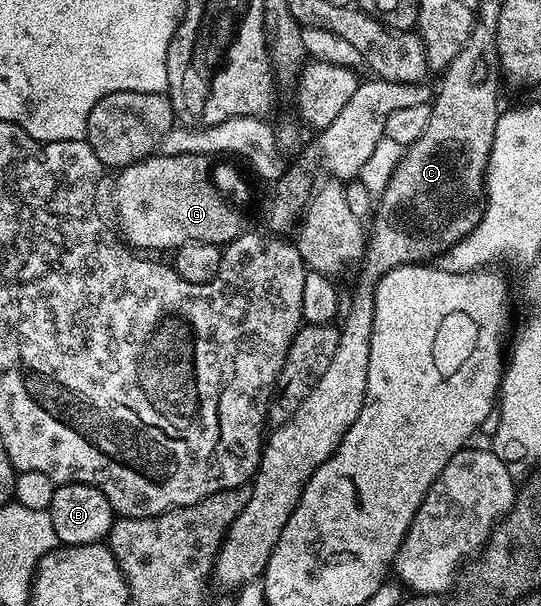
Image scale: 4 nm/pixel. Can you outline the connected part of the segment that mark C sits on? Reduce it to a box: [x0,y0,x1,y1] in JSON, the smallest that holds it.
[212,16,500,589]

